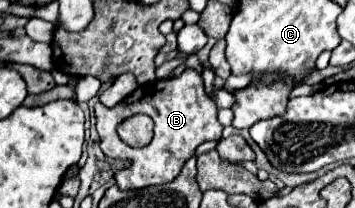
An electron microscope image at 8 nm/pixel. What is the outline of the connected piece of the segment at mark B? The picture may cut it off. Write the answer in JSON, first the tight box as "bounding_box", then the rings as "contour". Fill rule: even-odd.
{"bounding_box":[94,68,222,190],"contour":[[[186,68],[176,78],[166,78],[160,82],[140,86],[126,100],[122,100],[112,108],[98,102],[94,110],[96,110],[96,130],[100,134],[102,152],[110,158],[128,162],[128,166],[118,170],[114,176],[120,190],[140,190],[146,186],[172,182],[180,174],[184,162],[194,156],[194,150],[202,142],[222,138],[222,124],[216,118],[218,108],[206,94],[202,76],[192,68]],[[138,112],[148,114],[154,120],[154,138],[148,146],[142,146],[142,148],[124,144],[116,134],[116,126],[124,118]]]}

